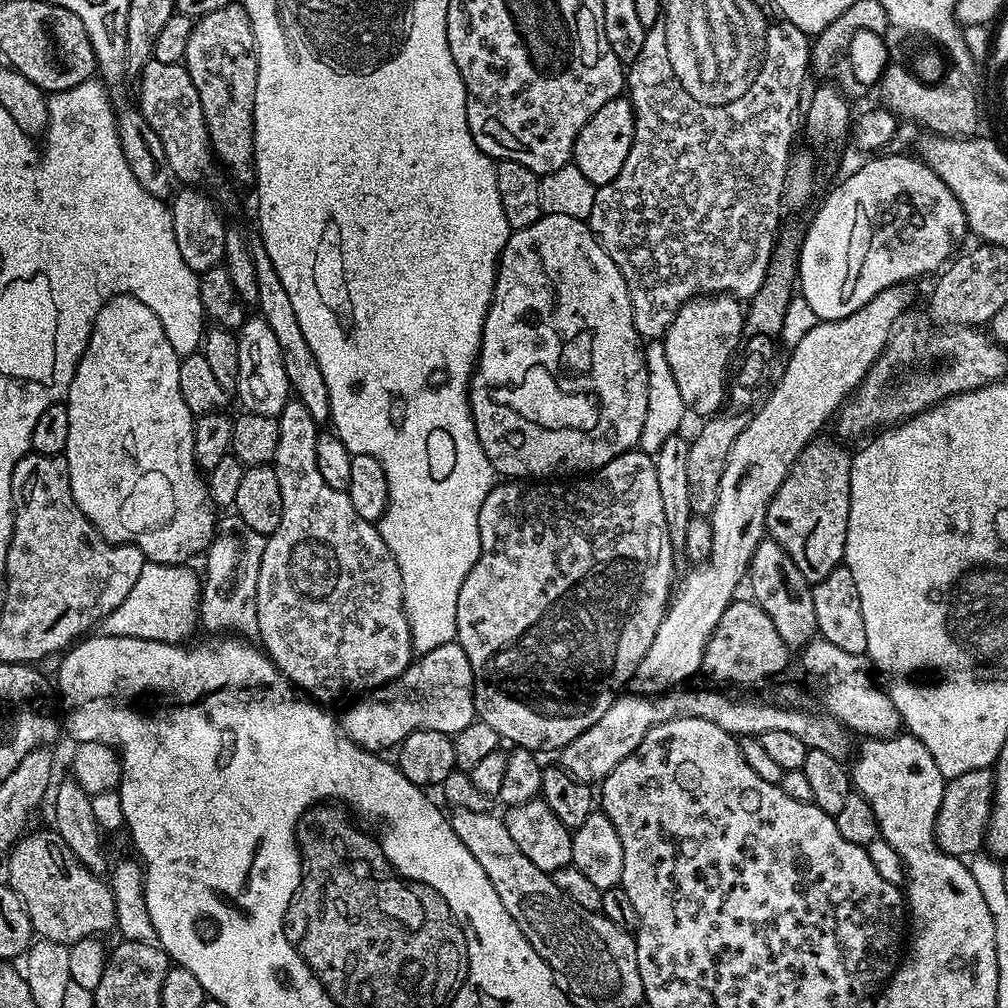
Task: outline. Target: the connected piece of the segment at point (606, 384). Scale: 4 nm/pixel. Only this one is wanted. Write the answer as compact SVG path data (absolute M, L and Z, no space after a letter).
M544 214L528 228L517 228L509 235L500 255L494 294L482 326L480 354L470 381L470 405L478 442L504 478L568 478L573 474L591 474L639 445L647 412L645 345L634 326L626 278L622 278L622 270L618 270L610 254L599 245L585 221L566 218L566 214Z

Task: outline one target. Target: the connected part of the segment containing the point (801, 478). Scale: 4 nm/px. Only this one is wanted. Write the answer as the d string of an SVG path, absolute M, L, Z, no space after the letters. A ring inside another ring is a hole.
M817 438L808 444L798 454L794 466L786 474L782 486L774 494L768 507L767 535L790 554L794 566L802 570L802 578L806 578L811 585L822 582L836 568L841 567L846 546L846 530L848 529L848 515L850 514L850 470L852 456L840 444L832 440Z

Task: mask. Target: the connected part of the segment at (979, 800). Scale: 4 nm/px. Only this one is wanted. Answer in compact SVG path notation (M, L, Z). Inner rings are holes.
M991 767L967 770L949 779L944 786L942 806L938 806L938 818L934 826L936 845L946 854L961 858L971 857L985 847L988 819L992 813L992 795L996 789Z

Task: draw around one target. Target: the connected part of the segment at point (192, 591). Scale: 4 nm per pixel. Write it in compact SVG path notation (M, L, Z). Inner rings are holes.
M145 562L142 574L138 574L138 582L134 582L130 594L106 618L102 618L98 625L99 635L125 636L126 638L142 638L154 642L167 644L184 644L195 628L198 628L198 605L201 601L202 580L199 575L191 572L191 567L183 564L154 564Z

